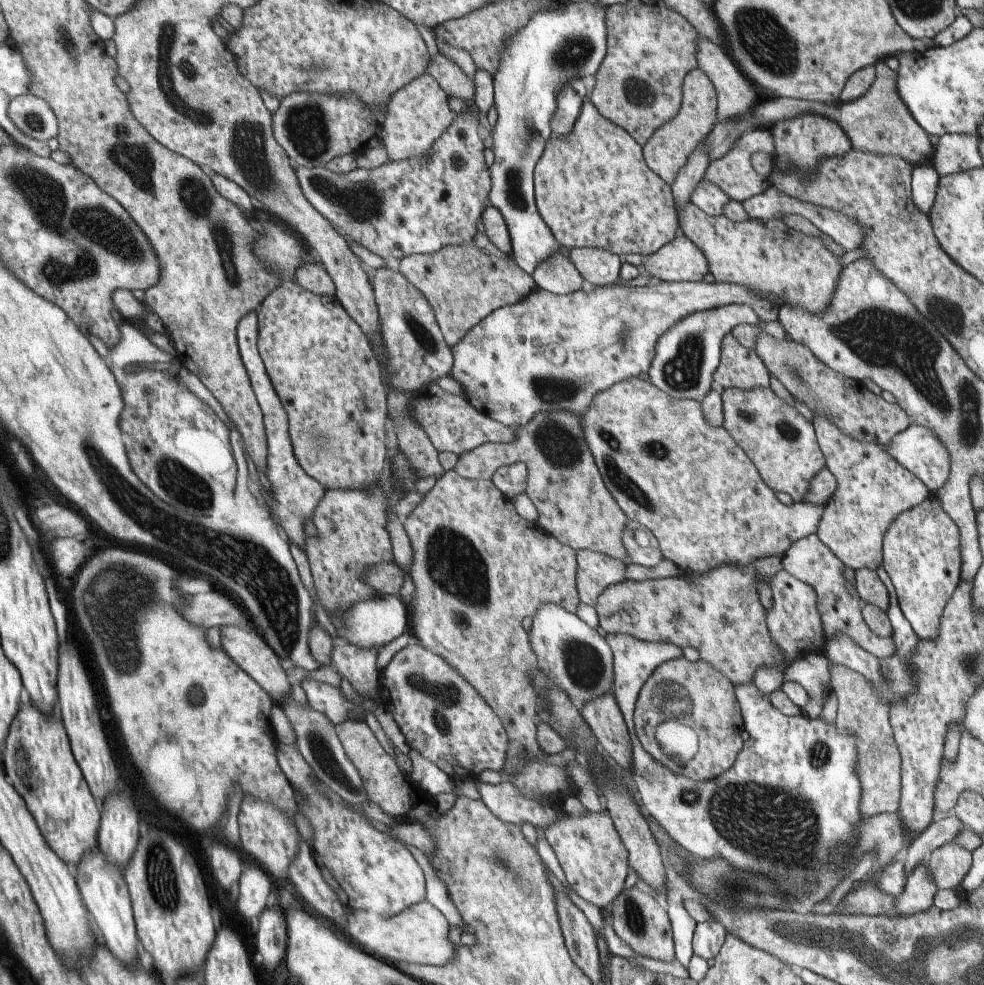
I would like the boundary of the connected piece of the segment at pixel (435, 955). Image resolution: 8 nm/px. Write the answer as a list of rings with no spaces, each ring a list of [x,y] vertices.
[[[426,899],[391,918],[381,918],[365,910],[353,910],[346,919],[345,934],[349,934],[364,952],[382,959],[388,965],[405,962],[419,966],[443,966],[453,960],[454,946],[447,937],[449,924],[443,914]]]

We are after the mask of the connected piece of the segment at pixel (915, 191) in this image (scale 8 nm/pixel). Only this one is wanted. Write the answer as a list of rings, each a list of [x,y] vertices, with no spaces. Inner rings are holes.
[[[917,164],[911,169],[912,198],[917,210],[928,213],[933,205],[938,176],[930,164]]]

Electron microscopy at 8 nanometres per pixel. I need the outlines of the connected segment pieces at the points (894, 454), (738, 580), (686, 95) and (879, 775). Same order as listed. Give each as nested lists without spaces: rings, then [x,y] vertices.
[[[908,425],[903,432],[895,434],[885,445],[887,454],[905,470],[908,470],[915,478],[918,478],[930,490],[931,494],[943,486],[949,474],[949,454],[945,446],[937,440],[934,432],[929,428]]]
[[[767,556],[745,566],[721,564],[705,574],[687,572],[658,579],[618,582],[607,586],[597,596],[594,609],[598,626],[606,633],[629,634],[641,641],[665,642],[678,648],[693,648],[697,650],[698,658],[721,672],[731,682],[732,687],[735,684],[745,684],[753,680],[756,668],[783,664],[783,652],[773,644],[767,632],[765,609],[759,602],[755,586],[755,582],[761,580],[769,590],[773,574],[781,570],[781,557]]]
[[[701,68],[690,70],[683,79],[681,104],[677,114],[647,138],[641,146],[643,160],[647,168],[654,172],[668,185],[675,178],[677,171],[685,164],[687,156],[695,146],[713,130],[716,123],[716,92],[711,80],[703,74]]]
[[[828,659],[827,664],[829,664],[829,682],[831,682],[829,692],[835,694],[837,701],[833,722],[835,732],[841,736],[855,735],[855,748],[858,750],[855,770],[857,770],[862,792],[859,812],[867,817],[873,814],[895,813],[899,806],[900,754],[893,741],[889,724],[890,708],[887,708],[885,702],[879,700],[879,694],[873,692],[873,686],[867,682],[867,678]]]

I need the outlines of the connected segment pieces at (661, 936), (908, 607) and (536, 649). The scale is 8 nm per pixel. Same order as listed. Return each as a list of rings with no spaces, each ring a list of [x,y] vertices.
[[[631,886],[627,890],[621,890],[613,898],[613,902],[609,902],[608,907],[611,908],[612,929],[635,954],[665,962],[675,959],[671,924],[669,924],[667,912],[663,906],[659,906],[654,896],[649,895],[649,892],[643,892]]]
[[[931,494],[917,506],[901,512],[891,522],[891,526],[887,528],[887,532],[883,535],[881,565],[885,574],[887,574],[887,578],[889,578],[892,589],[895,591],[897,604],[918,640],[925,640],[925,642],[933,640],[939,632],[943,607],[947,604],[953,590],[960,581],[959,566],[961,566],[961,560],[959,560],[959,532],[957,532],[957,526],[941,510],[939,502],[935,502]]]
[[[543,604],[531,617],[528,643],[537,663],[551,678],[551,682],[571,698],[585,704],[611,691],[613,680],[612,654],[607,641],[575,613],[564,611],[555,604]]]

